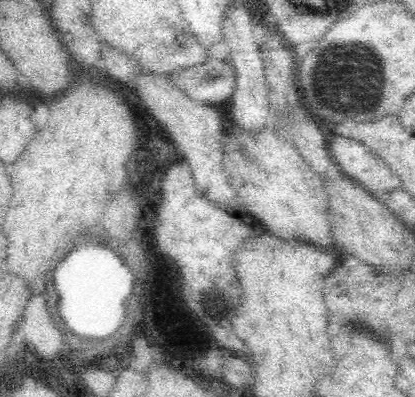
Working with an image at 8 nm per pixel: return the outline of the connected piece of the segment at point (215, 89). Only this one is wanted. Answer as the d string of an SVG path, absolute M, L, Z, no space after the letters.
M214 56L203 65L192 67L180 73L173 80L174 84L184 91L188 97L197 97L197 104L205 101L205 105L219 105L227 101L237 89L237 75L227 58Z

